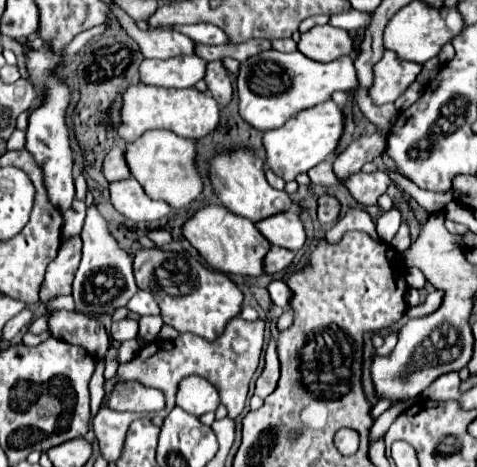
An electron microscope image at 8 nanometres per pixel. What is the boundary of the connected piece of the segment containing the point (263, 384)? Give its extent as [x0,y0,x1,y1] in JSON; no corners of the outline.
[254,339,280,397]

